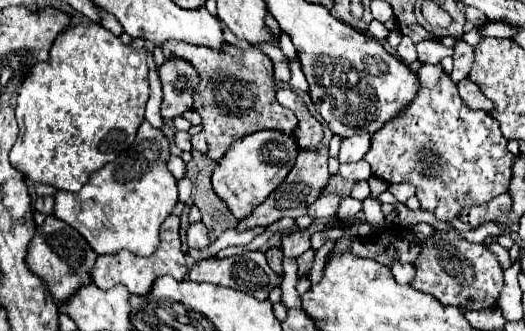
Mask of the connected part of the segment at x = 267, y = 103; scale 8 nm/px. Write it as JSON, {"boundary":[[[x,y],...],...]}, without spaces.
{"boundary":[[[168,41],[164,43],[164,55],[176,55],[188,59],[200,73],[200,85],[194,97],[194,109],[200,113],[204,131],[192,137],[194,149],[202,155],[220,161],[224,151],[232,147],[238,137],[274,129],[294,137],[296,133],[296,115],[282,107],[276,101],[276,85],[274,85],[274,67],[272,59],[256,49],[238,49],[234,45],[226,45],[224,51],[212,51],[210,47]]]}

